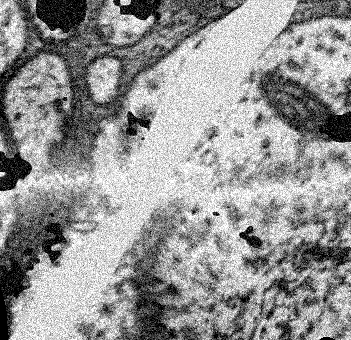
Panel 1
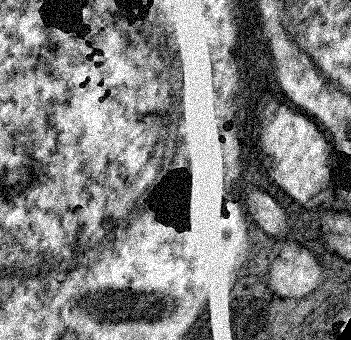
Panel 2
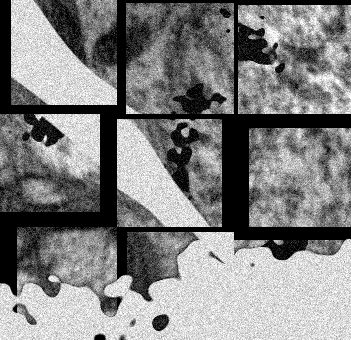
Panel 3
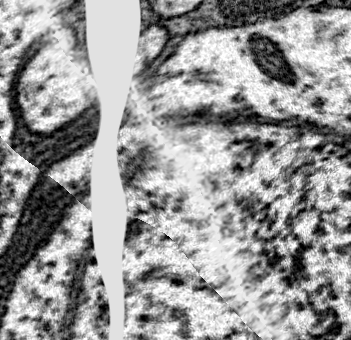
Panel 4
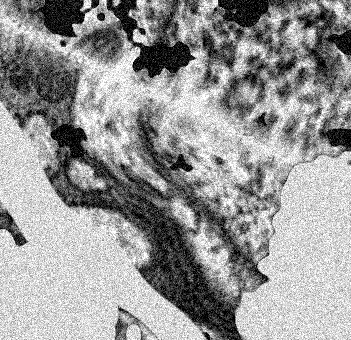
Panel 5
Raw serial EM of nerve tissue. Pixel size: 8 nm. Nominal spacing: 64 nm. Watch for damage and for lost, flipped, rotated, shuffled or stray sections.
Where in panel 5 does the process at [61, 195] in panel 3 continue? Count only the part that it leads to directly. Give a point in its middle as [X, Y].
[83, 175]

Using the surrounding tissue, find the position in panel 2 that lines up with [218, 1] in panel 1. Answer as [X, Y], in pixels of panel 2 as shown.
[202, 335]

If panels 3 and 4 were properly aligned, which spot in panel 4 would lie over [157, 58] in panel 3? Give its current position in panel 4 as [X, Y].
[287, 113]

